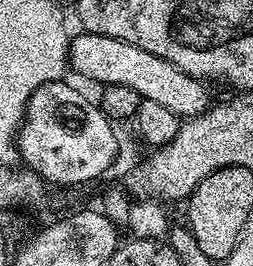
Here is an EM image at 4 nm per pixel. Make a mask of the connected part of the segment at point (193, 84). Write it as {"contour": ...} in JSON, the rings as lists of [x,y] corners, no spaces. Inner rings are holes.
{"contour":[[[82,31],[76,34],[69,41],[70,68],[91,81],[99,81],[100,86],[121,83],[124,87],[133,87],[142,100],[162,103],[180,119],[204,113],[212,104],[213,98],[207,94],[208,88],[202,82],[185,75],[185,71],[161,59],[161,55],[141,51],[141,47],[133,47],[133,43],[125,43],[121,39],[109,39],[109,35],[93,35]]]}

